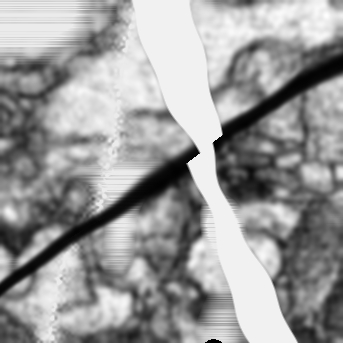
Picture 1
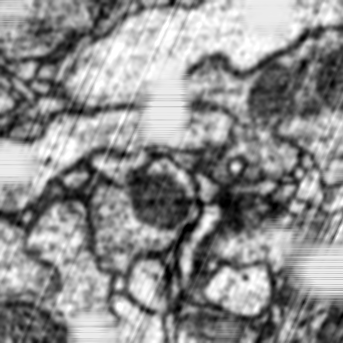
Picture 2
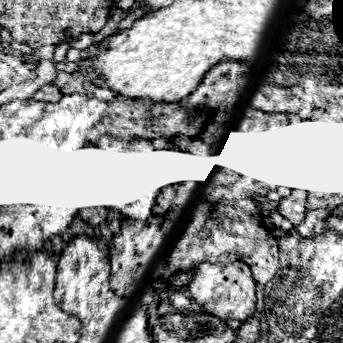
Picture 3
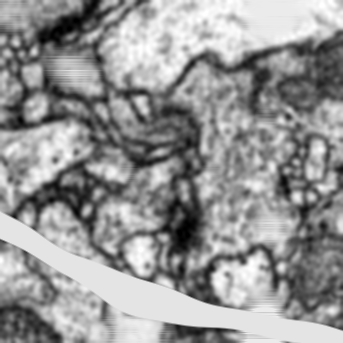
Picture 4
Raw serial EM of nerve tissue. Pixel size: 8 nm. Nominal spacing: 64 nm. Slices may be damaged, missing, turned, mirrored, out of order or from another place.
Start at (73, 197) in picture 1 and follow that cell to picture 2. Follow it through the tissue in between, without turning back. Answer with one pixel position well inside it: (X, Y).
(76, 180)

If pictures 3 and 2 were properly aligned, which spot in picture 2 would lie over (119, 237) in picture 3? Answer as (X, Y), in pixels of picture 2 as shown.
(98, 205)

